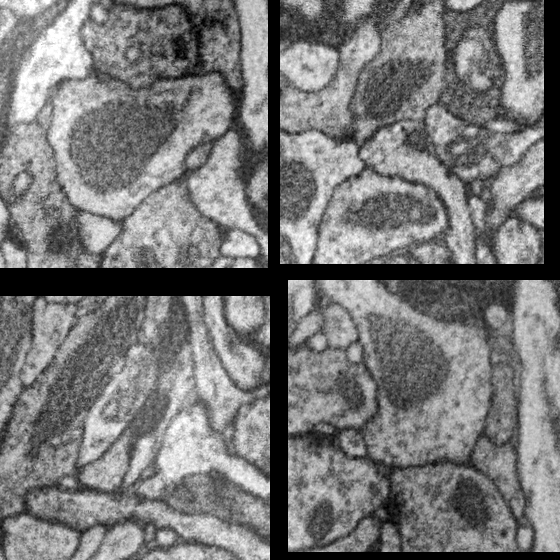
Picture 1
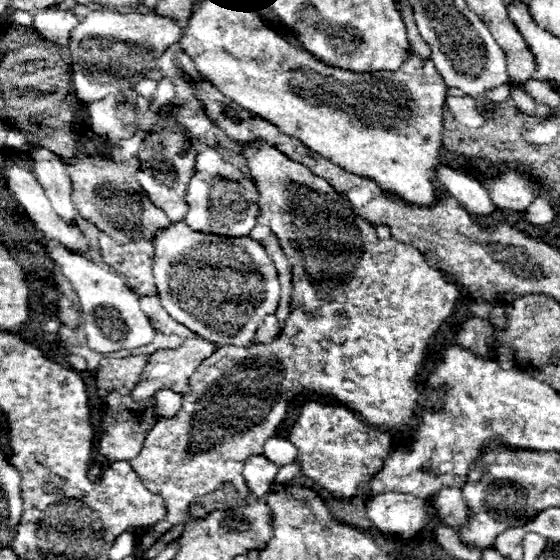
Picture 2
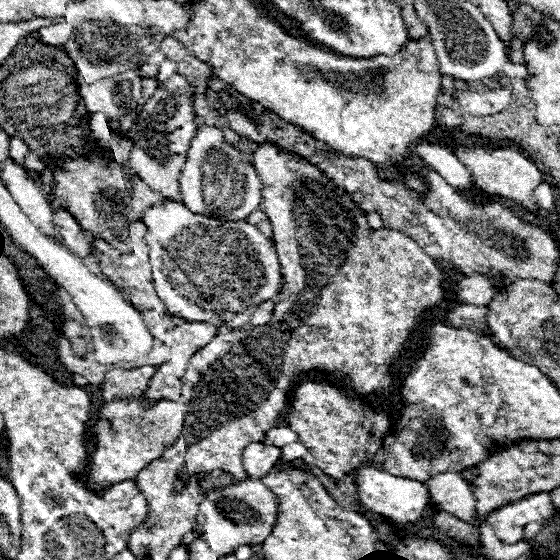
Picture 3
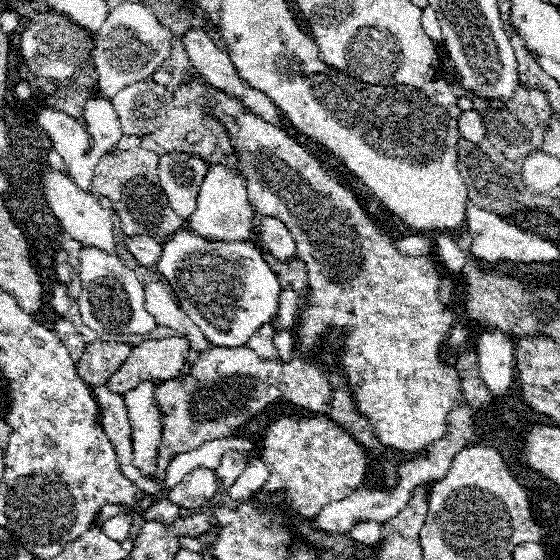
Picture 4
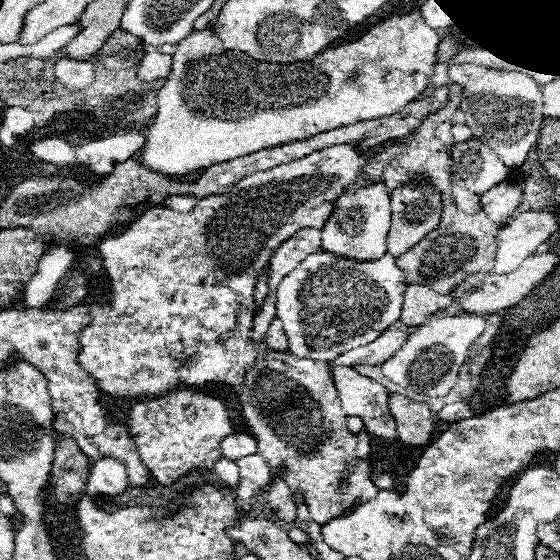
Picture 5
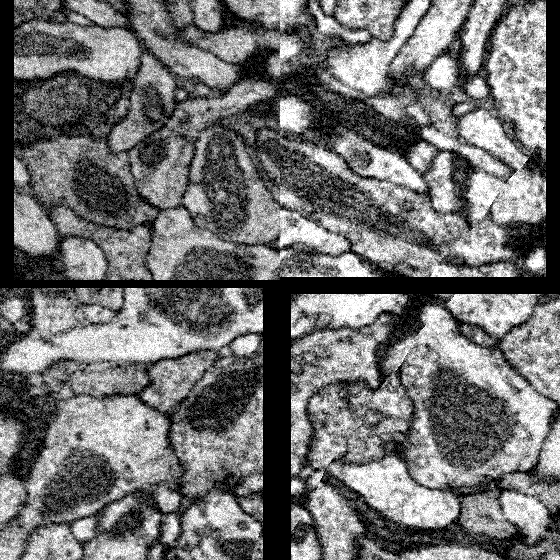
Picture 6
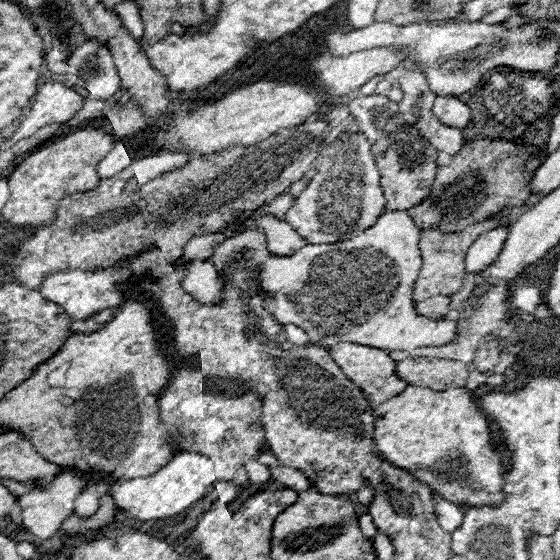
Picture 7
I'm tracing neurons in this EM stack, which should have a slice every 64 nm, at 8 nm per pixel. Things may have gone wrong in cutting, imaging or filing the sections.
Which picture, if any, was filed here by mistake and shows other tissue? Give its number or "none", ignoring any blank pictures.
none

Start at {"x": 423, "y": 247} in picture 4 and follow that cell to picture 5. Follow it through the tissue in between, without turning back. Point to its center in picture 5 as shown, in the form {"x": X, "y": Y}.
{"x": 180, "y": 204}

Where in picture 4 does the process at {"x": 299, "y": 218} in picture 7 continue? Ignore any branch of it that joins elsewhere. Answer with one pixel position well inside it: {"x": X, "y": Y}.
{"x": 224, "y": 213}

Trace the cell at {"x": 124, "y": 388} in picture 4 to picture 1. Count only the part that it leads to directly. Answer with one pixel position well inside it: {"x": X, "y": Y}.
{"x": 499, "y": 462}

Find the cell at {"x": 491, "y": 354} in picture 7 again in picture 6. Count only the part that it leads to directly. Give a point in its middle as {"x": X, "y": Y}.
{"x": 54, "y": 378}

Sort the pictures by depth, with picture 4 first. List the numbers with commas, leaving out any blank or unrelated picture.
4, 5, 2, 3, 7, 6, 1

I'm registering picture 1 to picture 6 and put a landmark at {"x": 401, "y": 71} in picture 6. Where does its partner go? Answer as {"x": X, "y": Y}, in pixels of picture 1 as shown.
{"x": 194, "y": 460}

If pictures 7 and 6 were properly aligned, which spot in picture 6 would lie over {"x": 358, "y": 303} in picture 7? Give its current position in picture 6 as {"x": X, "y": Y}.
{"x": 180, "y": 313}

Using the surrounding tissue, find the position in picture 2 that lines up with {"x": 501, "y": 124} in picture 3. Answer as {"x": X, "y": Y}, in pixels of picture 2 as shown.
{"x": 505, "y": 138}

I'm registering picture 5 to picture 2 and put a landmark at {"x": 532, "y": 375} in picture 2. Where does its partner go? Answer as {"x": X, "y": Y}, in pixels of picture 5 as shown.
{"x": 11, "y": 305}

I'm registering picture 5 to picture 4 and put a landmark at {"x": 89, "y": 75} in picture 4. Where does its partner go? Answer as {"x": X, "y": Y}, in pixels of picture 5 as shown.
{"x": 533, "y": 163}

